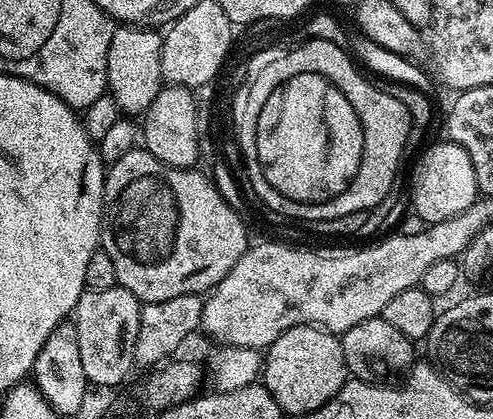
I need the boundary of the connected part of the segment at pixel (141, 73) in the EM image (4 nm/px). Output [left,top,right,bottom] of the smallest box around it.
[106,27,164,118]

